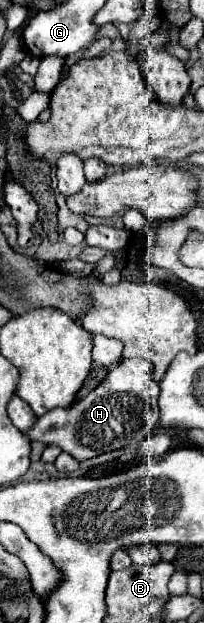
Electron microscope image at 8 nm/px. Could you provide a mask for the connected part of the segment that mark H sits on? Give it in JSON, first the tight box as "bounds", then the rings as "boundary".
{"bounds":[25,359,159,461],"boundary":[[[121,359],[115,363],[107,377],[87,397],[69,409],[51,409],[39,417],[25,433],[31,441],[45,445],[53,443],[77,461],[87,461],[107,451],[141,443],[159,423],[159,383],[153,379],[153,365],[145,359]]]}

